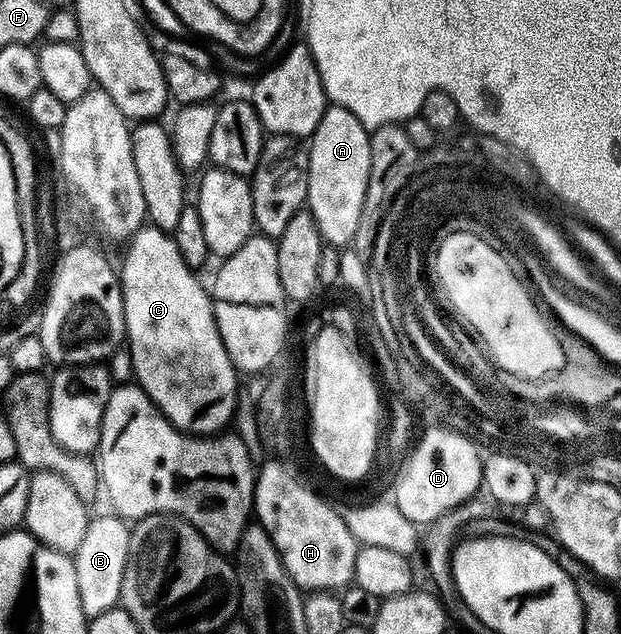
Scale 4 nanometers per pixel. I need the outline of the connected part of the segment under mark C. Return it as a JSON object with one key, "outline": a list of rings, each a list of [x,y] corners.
{"outline":[[[144,225],[131,236],[126,247],[123,268],[120,266],[117,274],[123,286],[127,326],[125,343],[132,355],[134,382],[143,388],[159,412],[179,431],[200,437],[222,432],[235,415],[241,396],[238,390],[240,376],[219,336],[215,324],[215,303],[208,288],[205,283],[203,287],[202,281],[195,276],[198,274],[187,264],[185,257],[181,257],[181,249],[177,249],[174,238],[168,232]]]}

